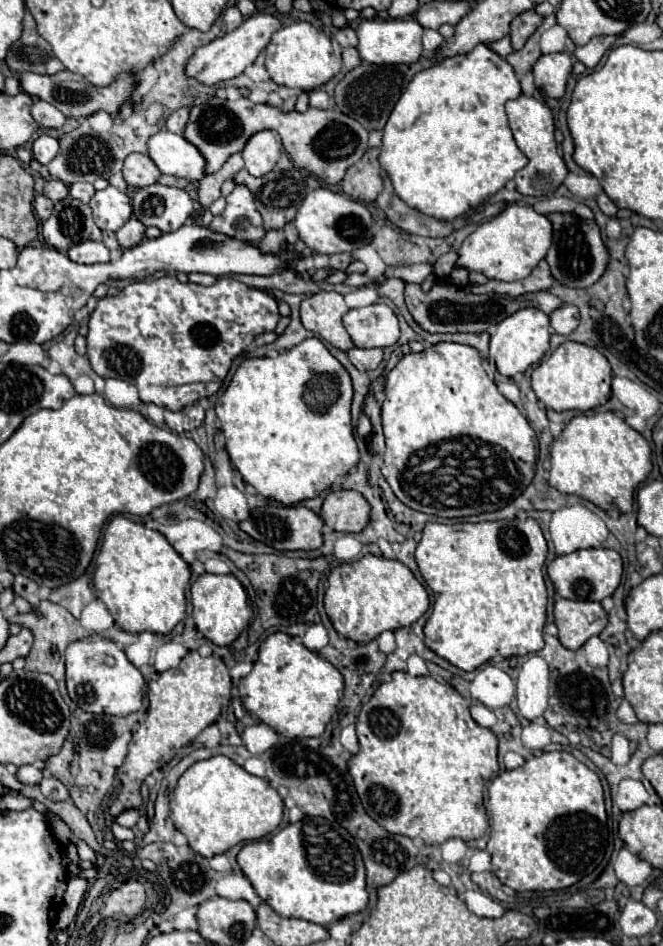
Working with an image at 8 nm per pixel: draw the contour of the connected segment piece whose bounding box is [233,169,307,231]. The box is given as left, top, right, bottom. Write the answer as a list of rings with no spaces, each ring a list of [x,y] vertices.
[[[241,169],[233,181],[237,185],[245,185],[255,203],[257,203],[257,209],[261,211],[261,217],[263,217],[263,227],[265,231],[271,231],[271,229],[281,229],[285,223],[293,221],[295,219],[295,213],[299,209],[299,205],[303,203],[303,197],[307,195],[307,185],[305,185],[305,179],[303,175],[297,171],[297,169],[289,169],[289,171],[279,171],[279,169],[273,169],[269,173],[265,173],[263,177],[253,177],[249,175],[245,169]]]

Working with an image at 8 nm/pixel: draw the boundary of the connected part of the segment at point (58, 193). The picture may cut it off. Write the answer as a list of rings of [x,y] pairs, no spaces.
[[[51,179],[43,187],[43,195],[47,195],[51,201],[61,201],[69,195],[69,187],[65,183],[61,183],[59,179]]]

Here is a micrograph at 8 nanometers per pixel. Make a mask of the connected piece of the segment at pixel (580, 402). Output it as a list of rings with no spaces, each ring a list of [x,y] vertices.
[[[565,341],[561,343],[549,359],[541,361],[533,373],[533,391],[537,399],[553,411],[569,411],[569,409],[579,409],[579,411],[589,411],[593,407],[605,405],[611,397],[611,365],[599,353],[595,347],[575,343],[575,341]]]

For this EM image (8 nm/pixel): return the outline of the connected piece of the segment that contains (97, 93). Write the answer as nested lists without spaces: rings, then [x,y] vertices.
[[[61,71],[57,75],[39,75],[39,73],[21,73],[19,75],[19,83],[23,87],[25,93],[29,93],[35,99],[43,99],[51,105],[55,105],[63,115],[67,117],[89,117],[93,113],[97,113],[99,109],[107,111],[109,115],[117,115],[117,109],[121,103],[131,101],[131,91],[135,89],[137,77],[133,75],[121,75],[121,79],[117,79],[117,83],[109,85],[109,87],[95,87],[91,85],[89,89],[89,81],[77,73],[71,71]]]

